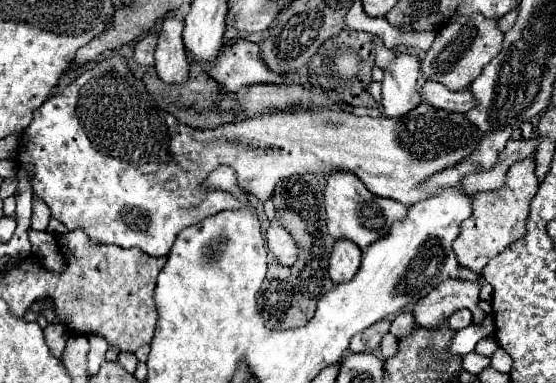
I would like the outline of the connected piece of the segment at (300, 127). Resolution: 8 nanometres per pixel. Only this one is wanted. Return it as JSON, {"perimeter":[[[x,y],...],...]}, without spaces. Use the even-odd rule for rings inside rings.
{"perimeter":[[[111,55],[103,61],[99,61],[93,69],[87,69],[85,73],[81,73],[75,81],[71,81],[59,95],[55,97],[49,97],[39,109],[33,111],[33,121],[31,125],[25,129],[23,137],[21,137],[21,143],[17,147],[17,163],[21,161],[21,167],[23,171],[27,173],[29,177],[29,183],[31,183],[31,195],[33,199],[41,199],[45,201],[45,205],[51,209],[51,217],[59,219],[69,231],[73,229],[83,229],[85,235],[95,241],[97,245],[119,245],[119,247],[139,247],[141,251],[149,253],[151,257],[163,257],[171,251],[173,243],[175,243],[175,237],[189,225],[195,225],[199,221],[203,221],[205,217],[209,215],[215,215],[219,211],[225,211],[225,209],[239,209],[241,207],[241,201],[231,195],[231,193],[223,193],[223,191],[203,191],[203,183],[207,179],[207,175],[211,171],[215,171],[219,165],[227,165],[227,167],[233,167],[235,169],[235,175],[237,175],[237,185],[239,189],[243,189],[243,193],[255,197],[259,203],[265,203],[267,199],[273,197],[273,191],[275,191],[275,185],[277,181],[281,179],[287,179],[289,175],[293,173],[317,173],[321,177],[327,177],[335,171],[349,171],[353,173],[357,179],[361,179],[361,183],[371,191],[375,193],[377,197],[387,197],[387,199],[395,199],[403,205],[413,205],[417,203],[419,199],[425,199],[427,193],[419,189],[419,185],[423,181],[427,181],[431,175],[439,173],[439,171],[445,171],[449,167],[455,167],[459,163],[463,163],[467,157],[471,157],[471,153],[479,147],[479,129],[475,129],[475,125],[463,115],[463,113],[447,113],[443,109],[435,109],[427,103],[421,103],[419,107],[415,107],[411,113],[407,113],[407,117],[397,117],[397,119],[391,119],[391,117],[357,117],[353,115],[351,111],[339,111],[339,109],[313,109],[313,111],[295,111],[295,113],[269,113],[269,115],[259,115],[259,117],[253,117],[253,119],[245,119],[245,121],[235,121],[235,123],[227,123],[223,127],[217,127],[217,129],[193,129],[189,125],[183,125],[175,119],[175,115],[167,113],[165,109],[161,109],[155,99],[147,93],[147,87],[141,79],[137,79],[133,75],[133,71],[129,69],[129,63],[123,55]],[[165,181],[175,181],[177,183],[177,189],[175,191],[169,191],[165,189]]]}

